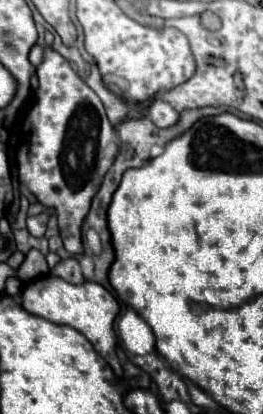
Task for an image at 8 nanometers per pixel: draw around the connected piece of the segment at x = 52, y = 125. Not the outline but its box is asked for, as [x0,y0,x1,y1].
[19,47,119,253]

